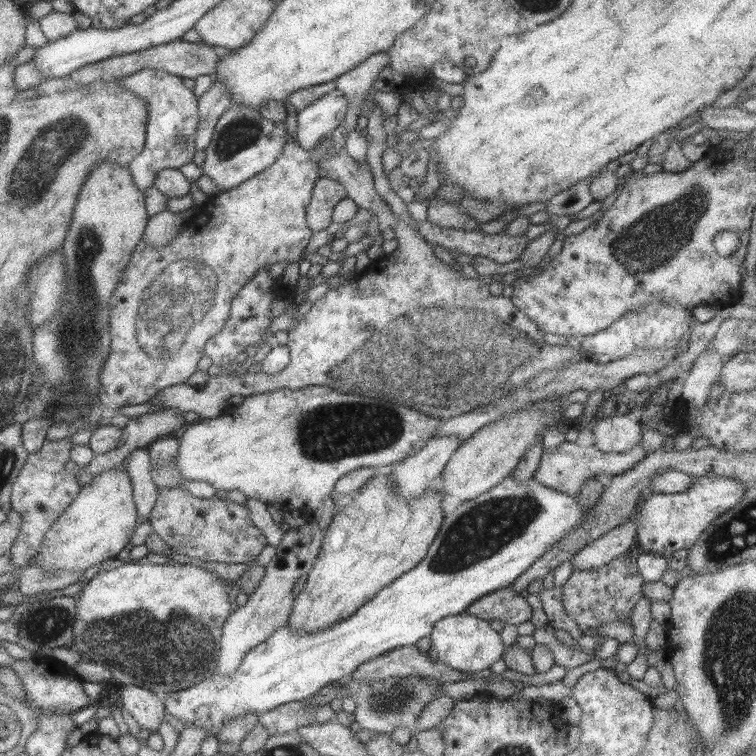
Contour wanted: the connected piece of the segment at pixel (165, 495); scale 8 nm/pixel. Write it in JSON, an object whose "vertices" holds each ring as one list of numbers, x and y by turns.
{"vertices":[[169,487,159,494,149,522,153,531,173,552,186,554,186,556,192,557,195,562,227,562,232,564,252,562,268,546,266,536,254,524,246,503,239,504,228,498,222,500,216,495,210,498,198,498,181,487]]}

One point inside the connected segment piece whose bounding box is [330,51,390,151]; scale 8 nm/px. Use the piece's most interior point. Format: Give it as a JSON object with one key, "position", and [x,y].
{"position":[356,83]}

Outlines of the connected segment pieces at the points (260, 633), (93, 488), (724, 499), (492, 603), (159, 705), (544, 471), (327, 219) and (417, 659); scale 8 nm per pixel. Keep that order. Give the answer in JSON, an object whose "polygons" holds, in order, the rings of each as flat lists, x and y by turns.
{"polygons":[[[316,520,290,528,284,533,259,585,251,592,246,604,238,606,225,620,216,673,233,675,246,652,264,642,275,630,288,625,295,599,292,593,294,584,301,579,300,576,308,576,312,570,320,554,324,535,324,530,320,529]],[[106,469,82,487,70,506,55,520,40,545,38,561,34,565,49,573,58,569,77,571,117,557,139,524,137,516,130,475,120,469]],[[706,475,695,477,694,484,682,492,647,494,643,503,640,503,636,545,642,551,667,557,676,551,690,549,713,520,734,508,744,498,747,487,735,478]],[[513,585,480,597,468,606,466,612,487,621,499,620,518,626,530,620,532,607]],[[124,685,121,689,120,698,122,698,122,709,129,712,132,718,144,729,154,733,164,720,164,703,163,700,147,688,136,685]],[[565,441,556,448,546,448,543,453,544,456,541,458,540,466,533,479,544,486,566,494,577,494,581,490,581,485,598,477,603,472,610,476,622,474,634,468,646,456,641,444,637,444,628,452,605,453,594,444,583,448,572,441]],[[320,177,313,186,312,198,307,206,306,218,308,226,313,231,321,231,334,221,334,207,339,200,346,198,344,186,337,180]],[[416,645,401,646,386,654,367,660,357,666,351,674,353,680,374,680,390,676,431,676,440,678,442,682,458,682,467,680,474,674,454,670,446,664,434,662,427,652]]]}

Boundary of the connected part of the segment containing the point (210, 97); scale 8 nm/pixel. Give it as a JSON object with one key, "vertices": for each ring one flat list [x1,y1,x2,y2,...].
{"vertices":[[216,79,212,86,202,96,199,96,198,132,196,135,196,150,206,150,211,143,216,123,234,102,227,91,226,83]]}

